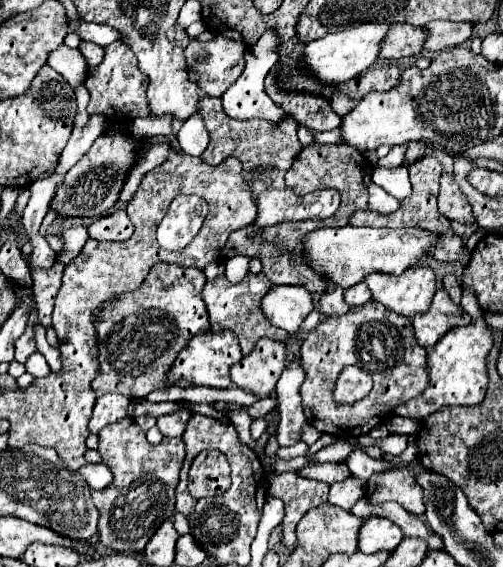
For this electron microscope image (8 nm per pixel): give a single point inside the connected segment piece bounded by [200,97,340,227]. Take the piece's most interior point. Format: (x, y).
(266, 151)

